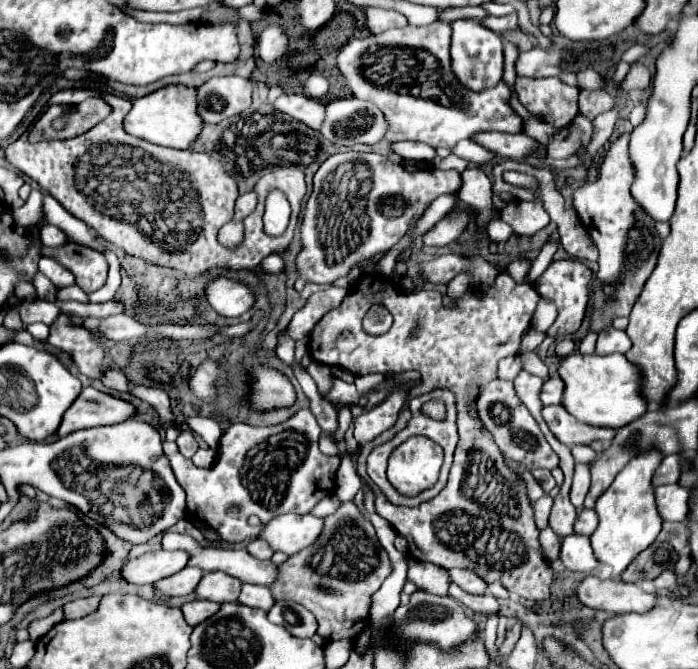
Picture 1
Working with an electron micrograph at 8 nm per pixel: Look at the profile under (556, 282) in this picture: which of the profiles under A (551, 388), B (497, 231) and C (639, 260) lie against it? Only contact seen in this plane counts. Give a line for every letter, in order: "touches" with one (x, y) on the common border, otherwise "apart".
A: apart
B: apart
C: touches (590, 285)

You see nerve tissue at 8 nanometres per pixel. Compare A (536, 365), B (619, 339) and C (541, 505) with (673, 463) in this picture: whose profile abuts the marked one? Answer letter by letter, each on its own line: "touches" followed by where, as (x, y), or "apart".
A: apart
B: apart
C: apart

